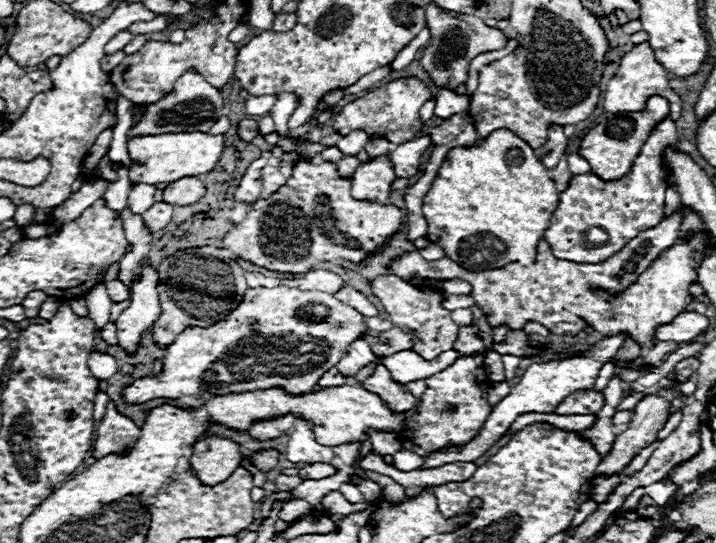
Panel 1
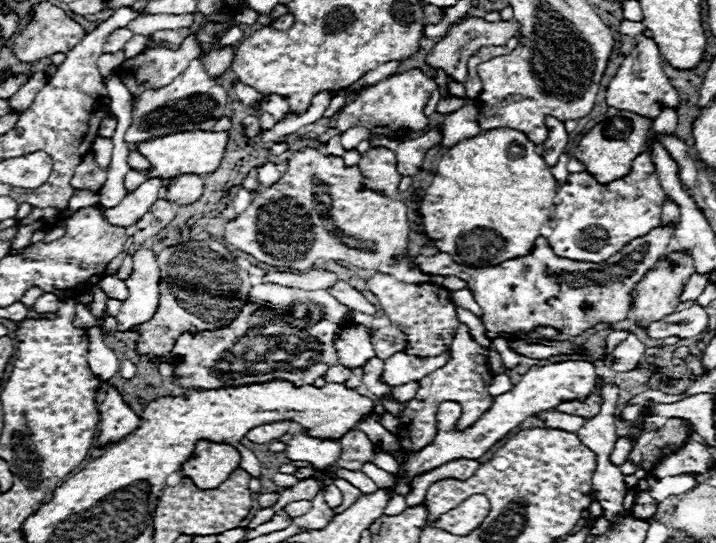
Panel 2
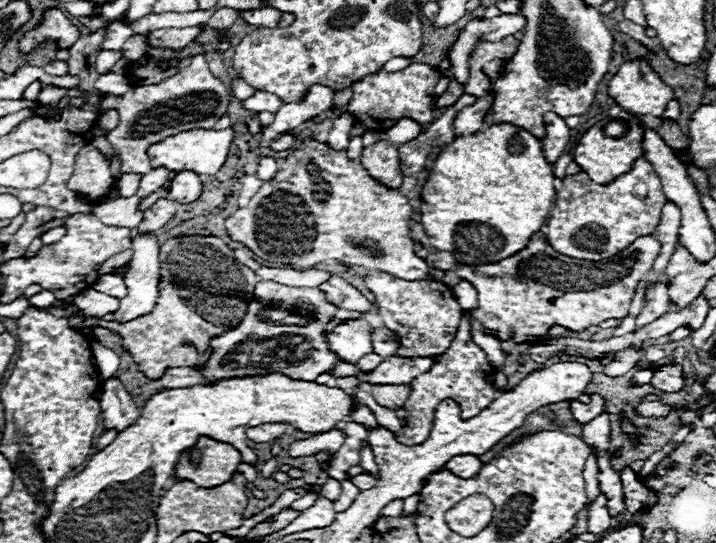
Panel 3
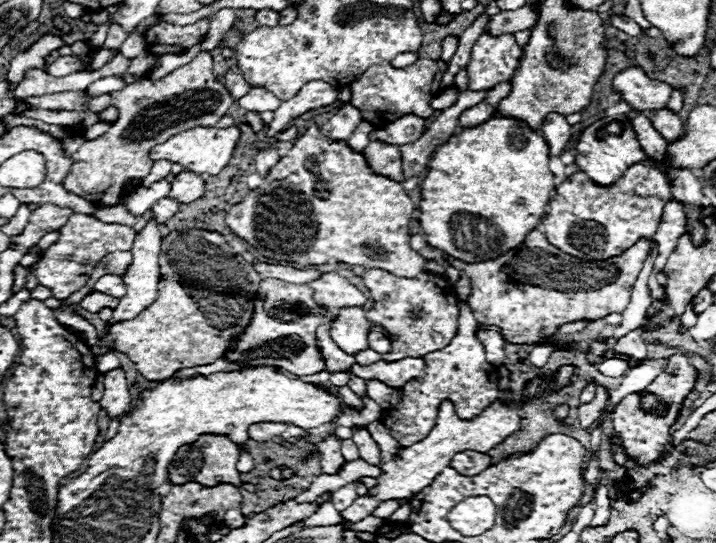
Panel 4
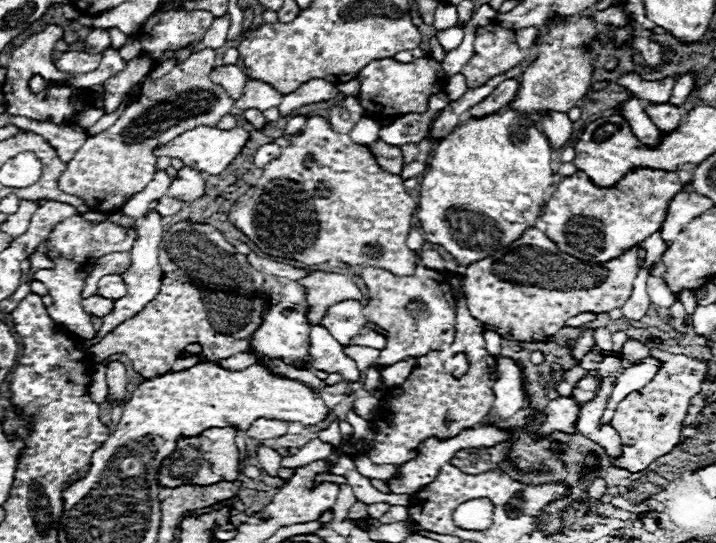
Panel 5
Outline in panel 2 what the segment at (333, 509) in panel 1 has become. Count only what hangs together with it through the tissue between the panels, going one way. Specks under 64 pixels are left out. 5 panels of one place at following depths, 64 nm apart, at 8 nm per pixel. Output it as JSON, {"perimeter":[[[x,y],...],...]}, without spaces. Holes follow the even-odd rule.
{"perimeter":[[[330,484],[330,486],[325,489],[324,499],[327,504],[330,504],[330,506],[332,506],[332,508],[342,503],[342,495],[340,493],[340,490],[338,490],[338,488],[334,486],[334,484]]]}

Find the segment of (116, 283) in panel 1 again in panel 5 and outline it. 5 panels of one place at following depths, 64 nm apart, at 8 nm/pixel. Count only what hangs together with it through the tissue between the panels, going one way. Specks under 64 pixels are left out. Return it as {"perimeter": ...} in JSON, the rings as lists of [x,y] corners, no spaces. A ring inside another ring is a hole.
{"perimeter":[[[108,274],[108,276],[102,276],[100,282],[98,282],[98,294],[104,296],[104,298],[120,298],[124,296],[126,292],[126,284],[122,280],[120,274]]]}

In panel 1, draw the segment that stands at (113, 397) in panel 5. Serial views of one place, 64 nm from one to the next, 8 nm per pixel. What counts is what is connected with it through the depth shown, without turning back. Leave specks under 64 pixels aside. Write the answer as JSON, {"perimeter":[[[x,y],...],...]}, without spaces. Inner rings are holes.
{"perimeter":[[[108,400],[106,414],[96,426],[94,456],[102,458],[110,452],[120,452],[126,446],[132,446],[140,436],[140,428],[128,416],[120,414],[114,400]]]}

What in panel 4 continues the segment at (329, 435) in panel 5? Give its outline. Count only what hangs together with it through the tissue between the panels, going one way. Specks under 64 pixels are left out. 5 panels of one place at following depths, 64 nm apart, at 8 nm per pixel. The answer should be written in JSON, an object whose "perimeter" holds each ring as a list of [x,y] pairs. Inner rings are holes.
{"perimeter":[[[334,432],[328,434],[322,442],[318,442],[322,472],[326,472],[326,474],[338,474],[340,468],[346,464],[344,456],[340,456],[340,446],[342,446],[342,440]]]}

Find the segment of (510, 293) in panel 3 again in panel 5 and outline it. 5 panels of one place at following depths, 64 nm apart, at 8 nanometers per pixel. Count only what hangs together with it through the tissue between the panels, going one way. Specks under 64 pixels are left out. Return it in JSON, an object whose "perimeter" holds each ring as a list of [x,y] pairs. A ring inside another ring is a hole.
{"perimeter":[[[528,228],[516,244],[510,244],[510,248],[502,250],[494,258],[478,260],[476,264],[467,267],[462,290],[467,306],[474,318],[496,326],[496,332],[508,340],[520,340],[520,342],[538,342],[546,340],[548,336],[554,336],[562,326],[566,326],[566,320],[572,316],[578,316],[582,312],[610,312],[614,308],[622,308],[624,302],[632,294],[632,282],[638,274],[638,248],[632,248],[632,252],[624,252],[624,256],[610,260],[606,264],[588,264],[582,260],[572,258],[570,254],[564,254],[558,250],[558,246],[538,228]]]}

